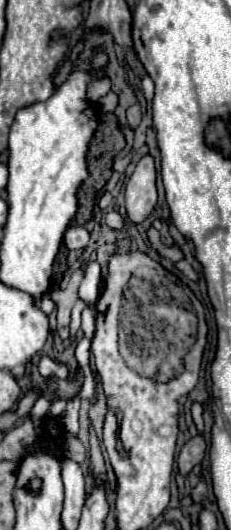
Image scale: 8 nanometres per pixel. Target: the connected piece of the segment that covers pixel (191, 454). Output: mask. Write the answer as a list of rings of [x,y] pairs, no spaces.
[[[196,434],[194,438],[190,438],[182,450],[180,450],[180,456],[178,456],[178,468],[182,474],[188,474],[194,464],[200,464],[202,458],[204,458],[204,452],[206,452],[206,442],[200,434]]]

